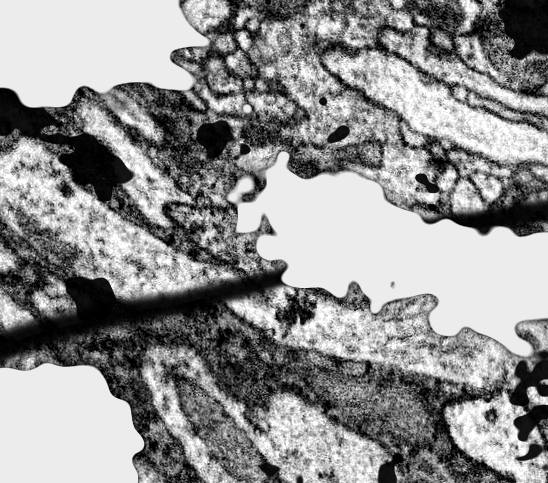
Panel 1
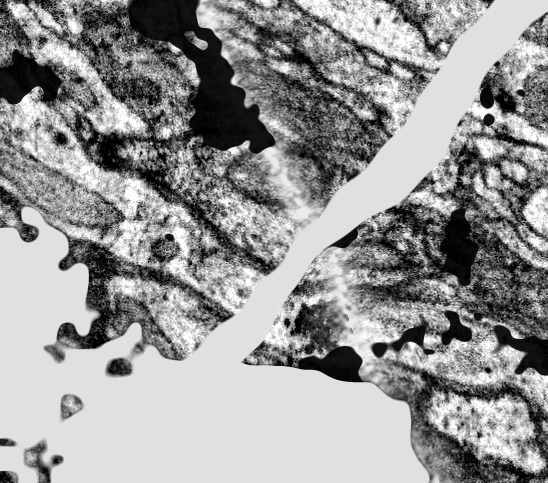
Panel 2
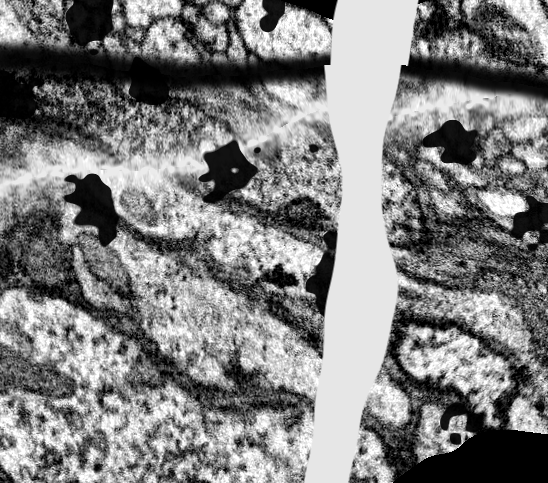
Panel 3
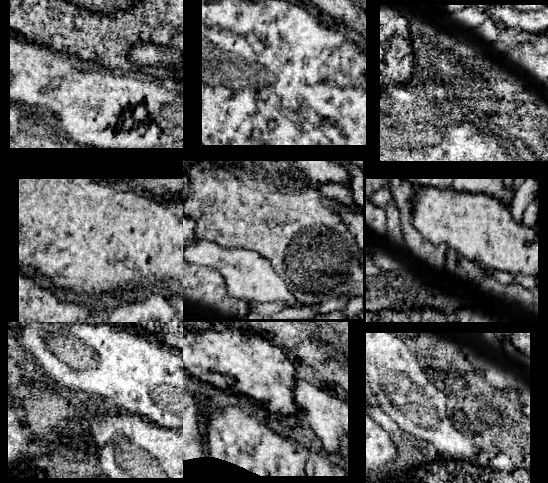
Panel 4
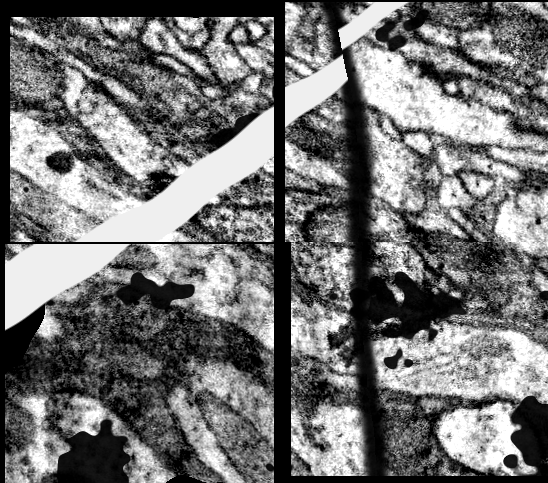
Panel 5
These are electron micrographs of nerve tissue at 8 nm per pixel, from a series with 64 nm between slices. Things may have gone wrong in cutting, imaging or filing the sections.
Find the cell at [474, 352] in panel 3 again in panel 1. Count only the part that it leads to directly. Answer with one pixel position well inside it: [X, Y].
[500, 433]

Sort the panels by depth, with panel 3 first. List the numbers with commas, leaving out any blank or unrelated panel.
3, 4, 2, 5, 1

